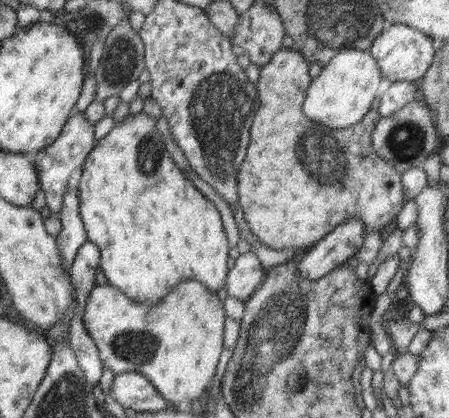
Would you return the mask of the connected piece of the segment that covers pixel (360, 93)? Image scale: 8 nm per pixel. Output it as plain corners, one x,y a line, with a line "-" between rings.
370,51
338,52
311,81
302,106
309,120
335,129
357,124
372,109
382,78
381,71

